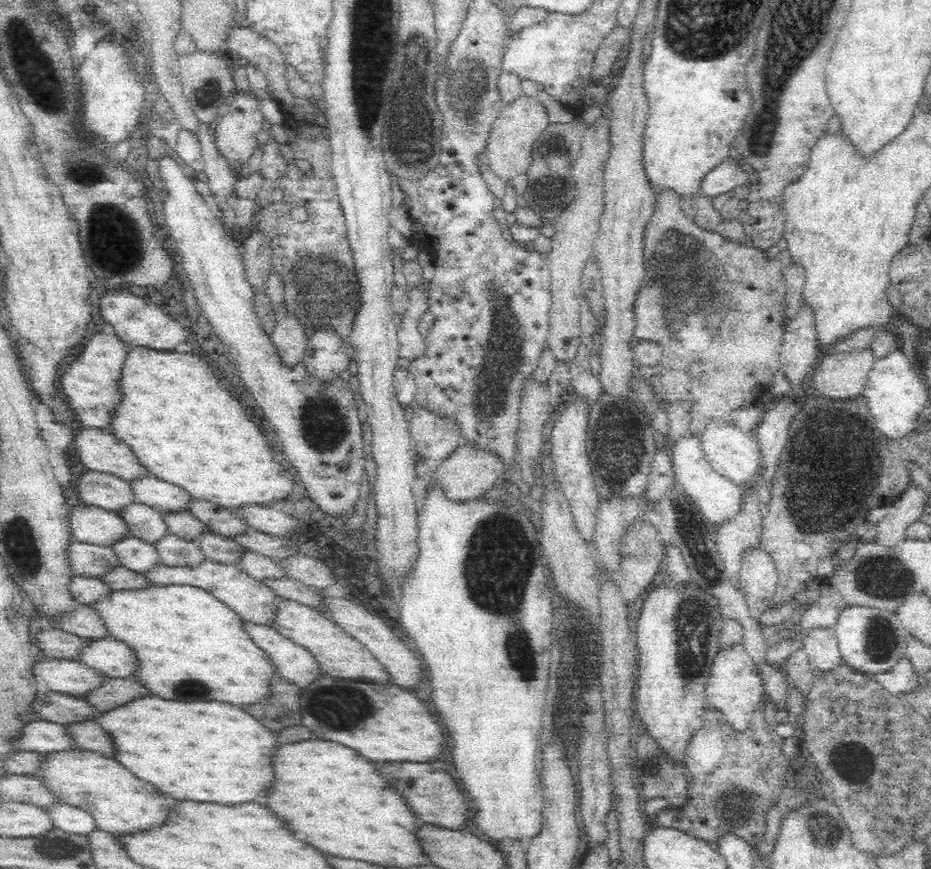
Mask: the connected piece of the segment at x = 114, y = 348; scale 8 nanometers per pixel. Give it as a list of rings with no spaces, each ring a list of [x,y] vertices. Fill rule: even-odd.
[[[95,333],[85,344],[84,352],[63,372],[61,387],[67,399],[87,427],[100,427],[115,433],[116,413],[126,400],[123,391],[124,367],[130,355],[130,344],[117,334]]]

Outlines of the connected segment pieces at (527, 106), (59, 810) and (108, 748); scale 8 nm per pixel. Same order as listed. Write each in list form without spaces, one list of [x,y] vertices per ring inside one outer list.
[[[523,92],[512,98],[500,111],[499,117],[493,124],[489,136],[488,164],[496,175],[507,180],[528,170],[533,142],[536,142],[538,135],[550,124],[550,114],[544,102],[540,102],[536,96],[523,94]]]
[[[58,803],[47,808],[54,817],[57,827],[68,832],[91,835],[99,831],[101,826],[96,817],[83,808],[78,808],[70,803]]]
[[[87,722],[69,724],[67,727],[83,748],[112,759],[118,756],[118,750],[121,746],[116,744],[115,736],[102,725]]]

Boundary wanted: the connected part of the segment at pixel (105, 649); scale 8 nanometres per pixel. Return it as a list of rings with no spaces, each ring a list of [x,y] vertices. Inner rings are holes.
[[[114,636],[93,640],[81,658],[112,677],[136,677],[141,671],[139,650],[133,644]]]

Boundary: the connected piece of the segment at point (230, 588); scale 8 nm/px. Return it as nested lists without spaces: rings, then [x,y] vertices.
[[[210,560],[196,569],[168,565],[159,566],[153,568],[153,571],[147,572],[145,575],[151,578],[156,585],[160,586],[190,585],[205,588],[206,591],[211,592],[216,598],[235,608],[236,612],[239,612],[248,622],[269,627],[279,622],[279,608],[284,598],[270,584],[266,584],[263,580],[258,580],[250,572],[246,572],[238,565],[229,565]]]

